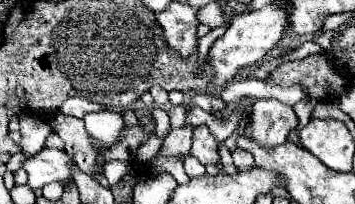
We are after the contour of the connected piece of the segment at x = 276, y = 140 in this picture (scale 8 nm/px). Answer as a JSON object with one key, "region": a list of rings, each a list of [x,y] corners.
{"region":[[[275,99],[257,101],[251,111],[253,117],[245,133],[247,137],[253,137],[253,141],[257,139],[257,143],[265,147],[281,145],[287,139],[287,133],[297,127],[297,117],[293,113],[293,107],[283,105]]]}

